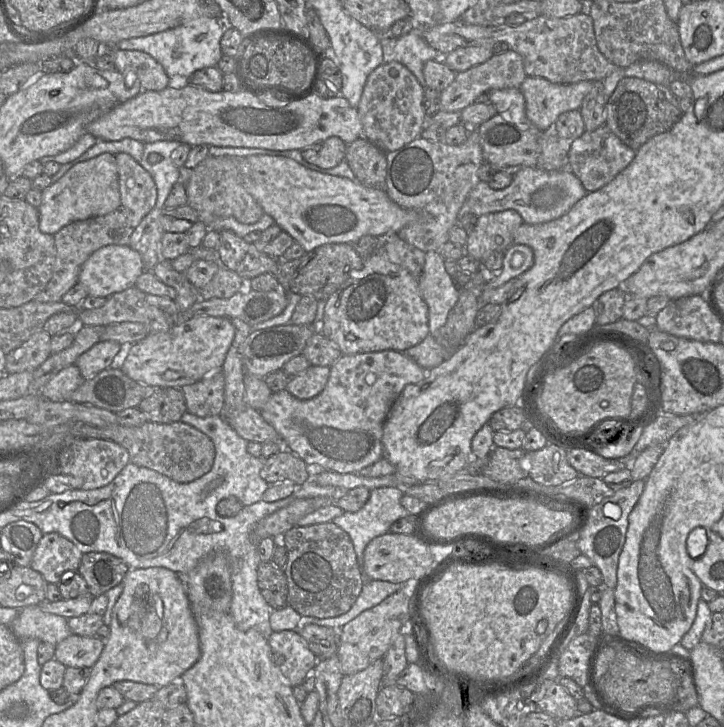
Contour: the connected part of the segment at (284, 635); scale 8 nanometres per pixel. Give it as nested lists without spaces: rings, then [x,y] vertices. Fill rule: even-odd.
[[[273,632],[268,638],[268,643],[273,653],[273,661],[274,655],[285,656],[285,661],[279,667],[283,674],[282,682],[291,687],[302,685],[306,676],[313,672],[317,657],[308,648],[299,632]]]

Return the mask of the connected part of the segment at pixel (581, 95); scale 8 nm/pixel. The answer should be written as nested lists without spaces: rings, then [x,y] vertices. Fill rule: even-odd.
[[[527,76],[519,90],[525,97],[528,120],[546,131],[554,126],[560,114],[580,109],[592,87],[593,81],[556,84],[542,77]]]

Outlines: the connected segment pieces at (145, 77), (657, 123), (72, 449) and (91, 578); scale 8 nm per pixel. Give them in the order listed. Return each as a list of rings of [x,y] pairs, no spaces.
[[[114,48],[113,54],[116,69],[120,72],[135,72],[142,91],[161,91],[172,82],[163,66],[145,52]]]
[[[623,77],[606,104],[606,121],[611,131],[637,151],[652,137],[669,131],[683,116],[679,101],[668,86],[635,77]]]
[[[76,439],[70,441],[61,455],[60,472],[83,480],[82,490],[102,488],[114,478],[130,462],[128,451],[121,445],[103,439]]]
[[[105,552],[82,555],[77,572],[87,584],[88,592],[96,597],[119,585],[130,570],[121,559]]]

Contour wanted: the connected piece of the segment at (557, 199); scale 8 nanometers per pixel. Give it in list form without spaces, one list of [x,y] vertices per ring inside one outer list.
[[[526,167],[514,174],[511,184],[502,190],[494,190],[487,182],[479,180],[458,213],[458,223],[467,214],[480,217],[489,213],[515,210],[524,223],[542,224],[565,215],[586,194],[581,181],[569,169],[545,171],[537,167]]]

